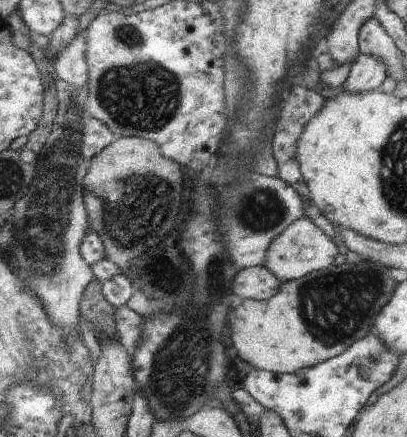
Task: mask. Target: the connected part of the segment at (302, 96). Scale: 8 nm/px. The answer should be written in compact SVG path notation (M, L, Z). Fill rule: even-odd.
M294 86L294 88L290 90L290 96L288 96L288 98L284 100L284 104L282 104L282 116L277 121L275 130L274 154L279 162L278 172L280 172L280 178L283 178L286 182L295 186L300 196L302 196L304 200L309 201L313 201L311 188L308 186L306 177L301 169L298 158L298 146L300 146L302 134L306 132L306 127L318 116L320 110L324 110L326 102L328 102L328 99L324 98L320 92L314 89L308 90L308 88L304 88L304 86Z

